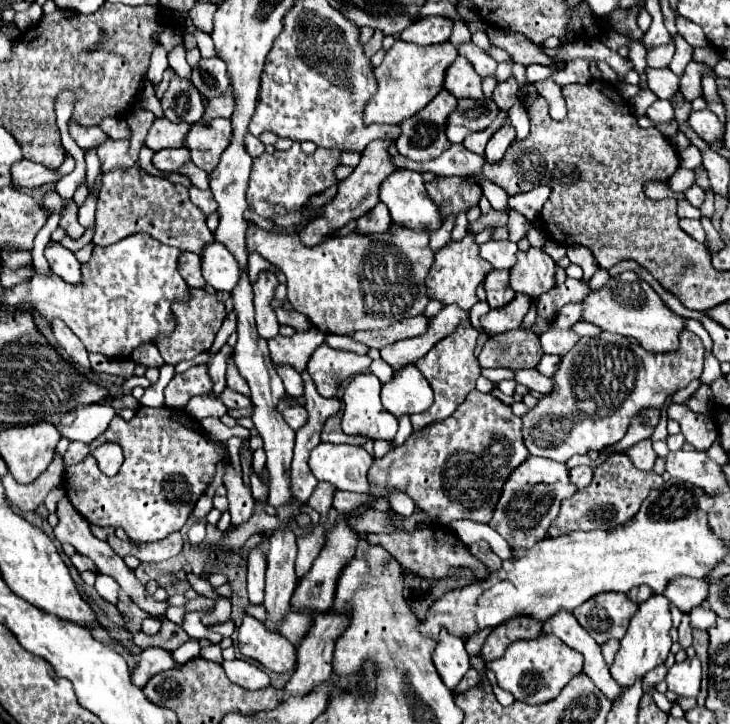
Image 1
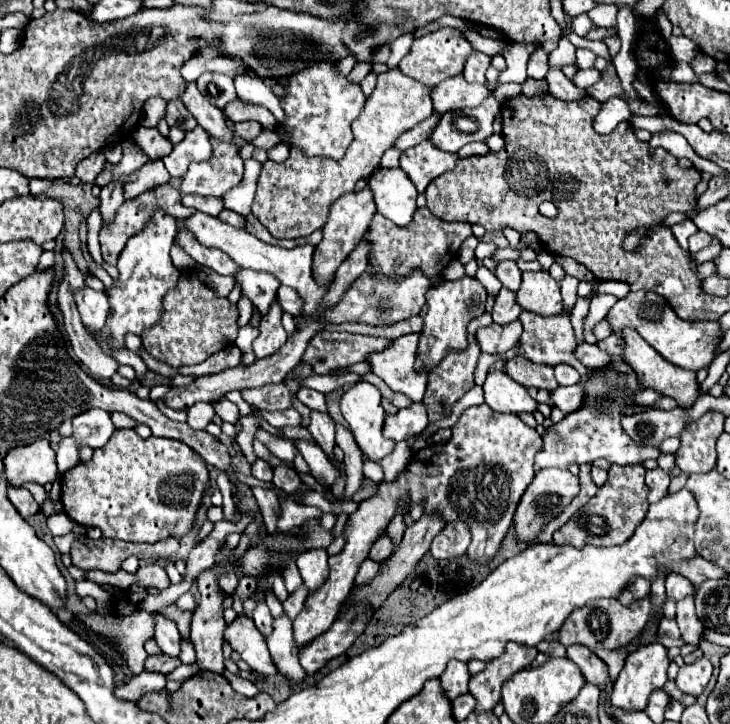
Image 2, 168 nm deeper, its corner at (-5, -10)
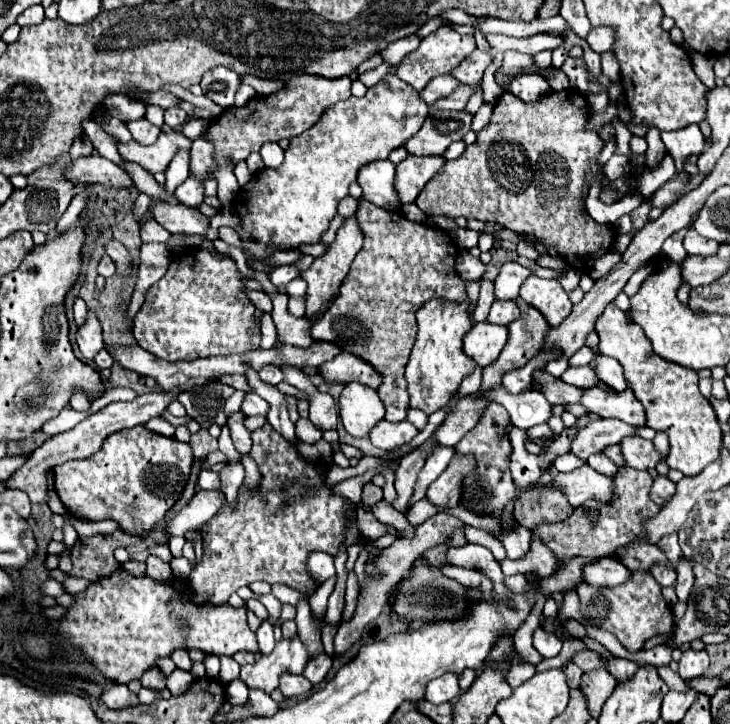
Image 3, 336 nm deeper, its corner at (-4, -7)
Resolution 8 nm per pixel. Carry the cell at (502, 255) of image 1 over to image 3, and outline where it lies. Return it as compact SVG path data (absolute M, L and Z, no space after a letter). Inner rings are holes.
M517 262L503 264L499 276L495 278L495 298L501 298L501 300L517 298L519 288L527 276L531 276L531 270L523 268L521 264Z

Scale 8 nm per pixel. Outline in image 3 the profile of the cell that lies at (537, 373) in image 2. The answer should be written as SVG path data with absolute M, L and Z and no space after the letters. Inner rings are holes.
M535 370L533 372L533 380L539 382L543 386L543 394L551 404L575 404L579 402L579 392L581 388L575 388L571 384L565 384L561 378L551 376L545 370Z

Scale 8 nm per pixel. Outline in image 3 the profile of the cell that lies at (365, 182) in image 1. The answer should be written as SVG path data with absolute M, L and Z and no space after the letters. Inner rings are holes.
M355 216L345 218L343 224L341 224L341 228L337 230L335 240L329 244L327 252L325 252L323 256L315 258L313 264L307 268L307 272L301 274L301 278L309 284L307 298L305 298L305 302L307 302L307 312L305 312L305 316L311 316L311 312L317 312L317 310L319 310L319 304L323 304L323 300L329 300L333 294L337 294L341 282L345 280L345 276L347 276L347 272L349 272L351 260L353 260L355 254L359 252L361 244L363 244L363 232L361 232L361 228L359 228L357 218L355 218Z

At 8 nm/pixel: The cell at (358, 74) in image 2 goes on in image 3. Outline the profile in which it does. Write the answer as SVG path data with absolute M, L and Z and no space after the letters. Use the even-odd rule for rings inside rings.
M295 76L289 80L283 90L267 98L253 98L243 108L227 108L219 118L211 122L211 140L215 140L215 156L219 156L219 172L215 172L215 180L219 182L217 198L223 206L231 206L237 192L239 182L233 174L233 164L245 160L251 152L261 150L265 142L279 142L281 138L295 138L307 128L311 128L319 116L319 112L331 104L351 98L351 78L321 78L321 76Z

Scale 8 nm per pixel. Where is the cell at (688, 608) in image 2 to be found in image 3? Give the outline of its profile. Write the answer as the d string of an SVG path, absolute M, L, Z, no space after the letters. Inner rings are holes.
M683 558L677 566L677 584L675 584L679 602L687 602L691 586L693 586L693 570L691 570L691 564L687 564L687 560Z

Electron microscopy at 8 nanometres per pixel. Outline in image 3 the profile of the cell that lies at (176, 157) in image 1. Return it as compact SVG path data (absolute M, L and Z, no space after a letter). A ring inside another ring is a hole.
M99 154L75 160L65 176L77 184L103 184L111 188L131 188L133 186L131 176L121 166L117 166L115 162Z

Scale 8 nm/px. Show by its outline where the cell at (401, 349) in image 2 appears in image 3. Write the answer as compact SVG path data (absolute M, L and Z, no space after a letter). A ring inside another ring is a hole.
M351 352L339 354L335 360L331 360L331 364L321 364L319 372L327 378L327 382L349 384L355 380L355 382L371 386L373 390L377 390L383 382L381 372L377 372L367 360Z

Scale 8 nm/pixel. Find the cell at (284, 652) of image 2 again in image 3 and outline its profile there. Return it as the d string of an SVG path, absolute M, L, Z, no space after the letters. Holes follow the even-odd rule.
M283 672L279 680L279 690L283 692L283 696L299 696L311 690L311 682L301 674Z

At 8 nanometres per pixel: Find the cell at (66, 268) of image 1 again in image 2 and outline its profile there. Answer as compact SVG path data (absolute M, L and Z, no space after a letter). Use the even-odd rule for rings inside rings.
M84 287L76 291L76 305L80 311L80 319L84 329L96 337L104 329L106 317L108 317L108 297L106 293L98 293L90 287Z

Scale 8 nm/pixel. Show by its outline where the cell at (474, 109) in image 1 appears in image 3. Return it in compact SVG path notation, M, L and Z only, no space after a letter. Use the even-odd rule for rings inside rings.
M467 110L431 112L421 130L405 142L407 152L417 156L443 154L455 140L461 140L471 130L473 114Z

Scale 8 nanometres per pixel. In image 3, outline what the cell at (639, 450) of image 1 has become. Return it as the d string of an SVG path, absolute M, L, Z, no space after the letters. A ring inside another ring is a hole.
M657 476L653 480L653 488L651 488L651 500L655 504L663 504L669 496L675 494L675 482L671 482L667 476Z

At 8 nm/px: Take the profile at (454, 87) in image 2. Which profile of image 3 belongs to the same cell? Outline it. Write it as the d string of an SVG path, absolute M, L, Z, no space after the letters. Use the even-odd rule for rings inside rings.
M439 76L439 78L431 80L431 84L427 84L427 88L425 88L419 96L421 96L427 104L433 104L435 100L453 94L459 86L461 86L461 82L455 80L453 76Z

